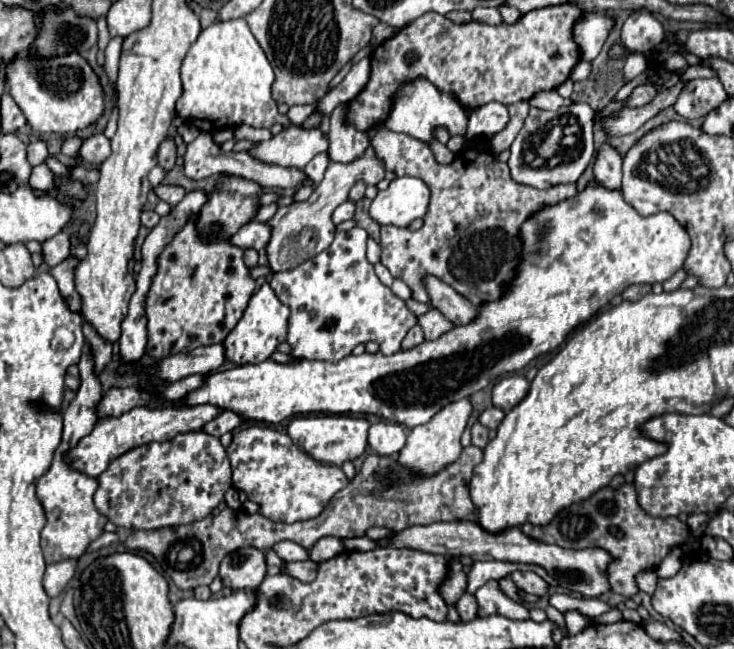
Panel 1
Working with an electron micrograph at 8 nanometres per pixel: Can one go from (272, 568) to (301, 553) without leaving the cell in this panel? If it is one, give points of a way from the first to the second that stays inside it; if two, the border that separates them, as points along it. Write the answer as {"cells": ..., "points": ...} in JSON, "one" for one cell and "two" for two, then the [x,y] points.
{"cells":"two","points":[[272,549],[275,551],[275,554],[277,554],[277,556],[279,556],[279,558],[283,560],[284,563]]}

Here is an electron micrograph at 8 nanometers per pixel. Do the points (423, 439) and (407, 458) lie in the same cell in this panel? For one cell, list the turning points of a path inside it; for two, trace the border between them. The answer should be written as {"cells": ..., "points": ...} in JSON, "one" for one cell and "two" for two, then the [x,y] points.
{"cells":"one","points":[[413,447]]}

